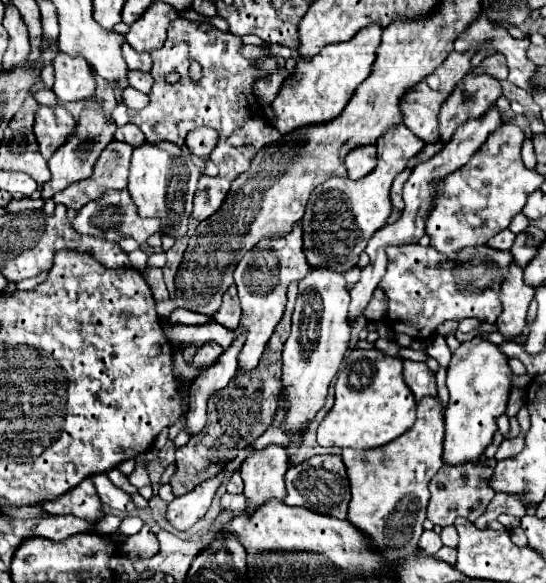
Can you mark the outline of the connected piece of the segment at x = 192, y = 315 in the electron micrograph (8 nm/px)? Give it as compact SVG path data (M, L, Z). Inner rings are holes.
M178 308L172 312L170 317L165 320L165 322L170 324L196 325L206 323L212 319L213 318L203 314L188 311L183 308Z

